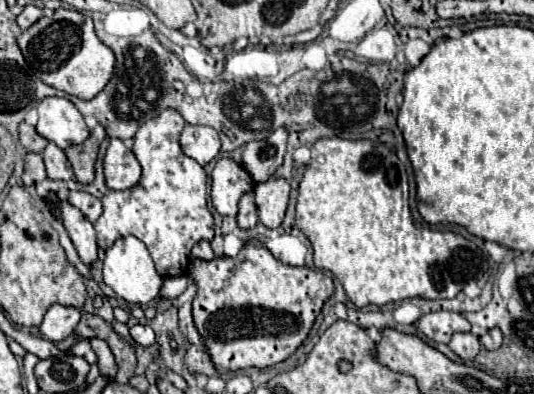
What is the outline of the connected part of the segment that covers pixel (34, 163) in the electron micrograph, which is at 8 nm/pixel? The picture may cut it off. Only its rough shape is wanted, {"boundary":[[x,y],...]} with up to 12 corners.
{"boundary":[[26,155],[24,185],[34,185],[46,179],[42,155]]}

